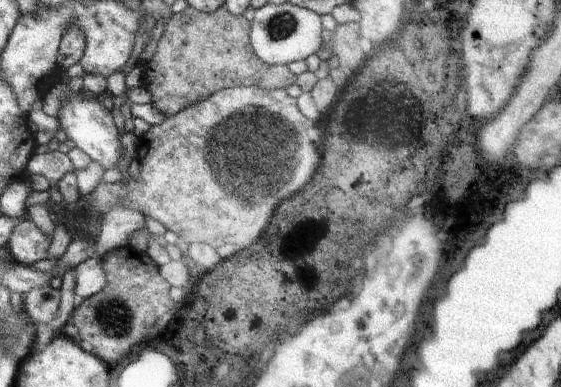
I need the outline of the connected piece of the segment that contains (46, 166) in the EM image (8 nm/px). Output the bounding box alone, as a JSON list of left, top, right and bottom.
[27,150,75,185]

